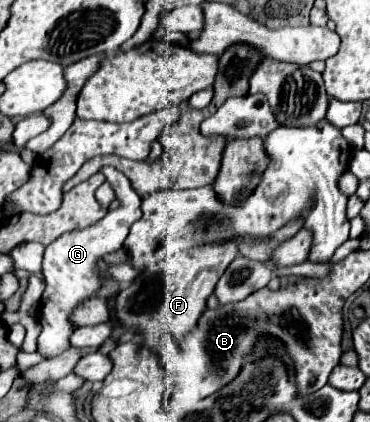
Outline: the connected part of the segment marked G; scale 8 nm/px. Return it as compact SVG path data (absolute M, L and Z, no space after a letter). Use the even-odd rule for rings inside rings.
M103 167L101 173L107 177L111 189L115 191L115 199L119 199L119 209L109 211L103 219L97 223L85 227L67 231L61 237L57 237L53 243L45 247L43 255L43 279L45 279L45 293L41 299L41 307L37 311L37 321L41 325L41 333L37 337L37 353L41 353L45 359L53 359L61 355L65 349L69 349L69 339L75 331L75 325L71 323L71 315L77 309L79 303L89 299L93 293L97 293L103 285L103 275L99 271L99 261L121 249L125 237L129 235L129 227L141 219L141 197L133 191L129 185L129 179L119 173L117 169Z

